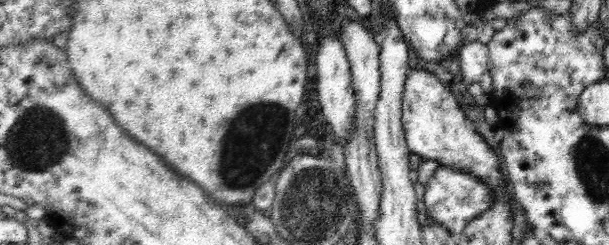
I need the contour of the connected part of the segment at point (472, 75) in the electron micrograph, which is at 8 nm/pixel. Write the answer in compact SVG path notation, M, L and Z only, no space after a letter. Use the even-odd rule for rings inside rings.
M480 41L463 42L457 50L460 63L460 78L464 86L479 82L484 72L487 72L487 45Z

